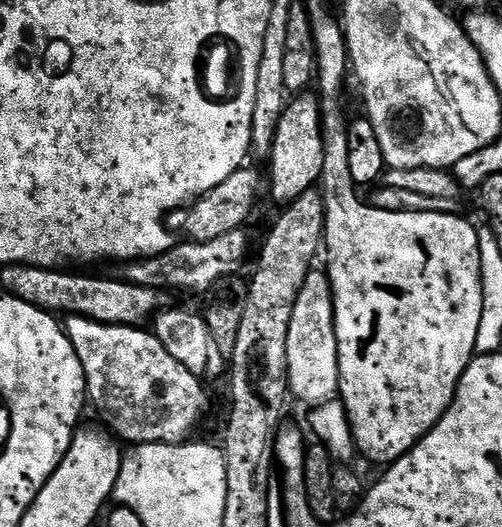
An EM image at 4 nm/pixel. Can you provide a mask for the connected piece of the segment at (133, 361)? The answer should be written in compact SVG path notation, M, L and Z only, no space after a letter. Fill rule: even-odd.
M65 316L65 333L69 335L71 346L79 354L79 362L85 375L85 391L90 405L101 411L100 419L110 432L130 445L138 444L180 444L188 441L197 428L197 423L205 416L209 396L205 393L202 377L197 376L183 362L175 362L171 354L154 336L152 331L138 326L128 328L122 324L100 324L91 318Z

